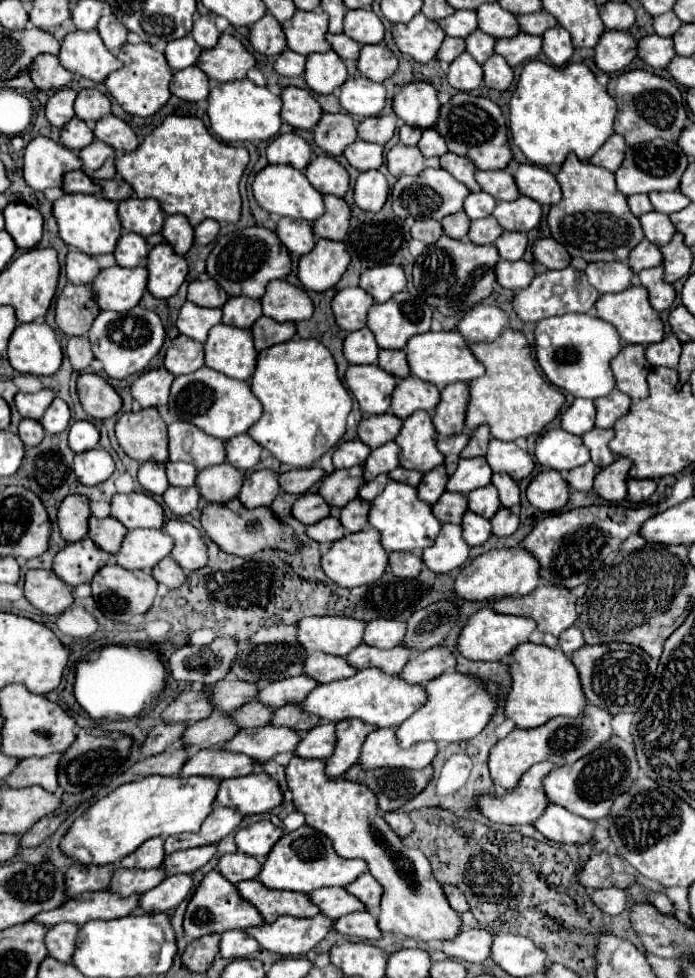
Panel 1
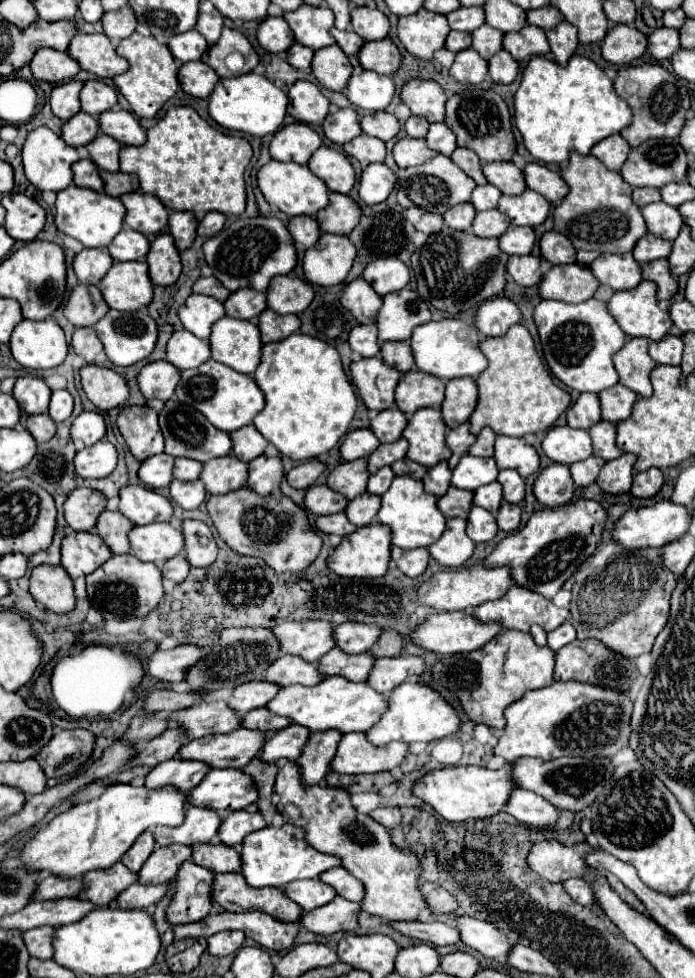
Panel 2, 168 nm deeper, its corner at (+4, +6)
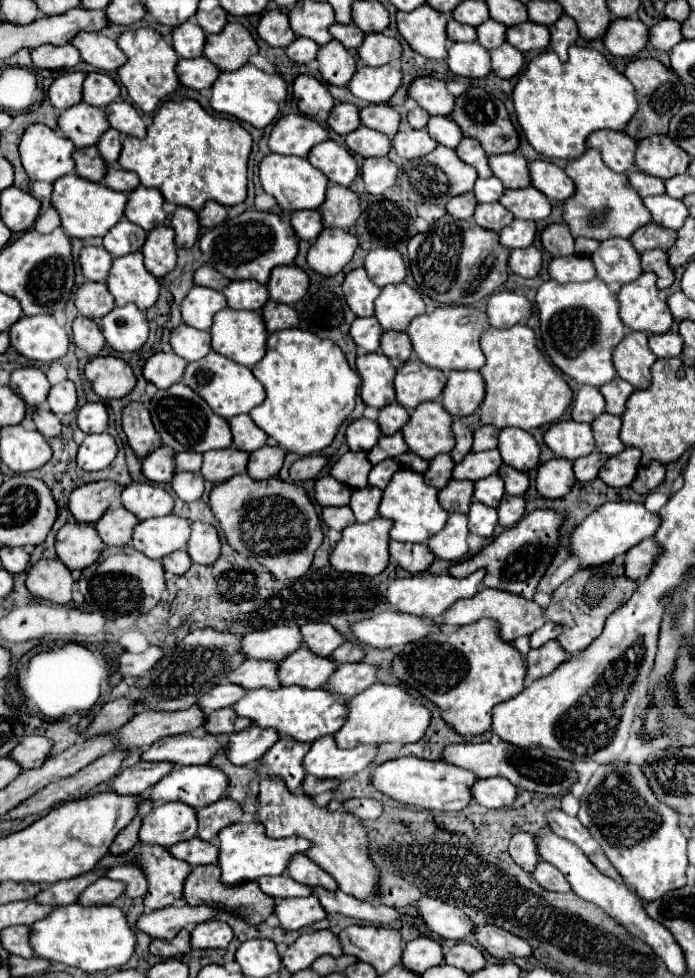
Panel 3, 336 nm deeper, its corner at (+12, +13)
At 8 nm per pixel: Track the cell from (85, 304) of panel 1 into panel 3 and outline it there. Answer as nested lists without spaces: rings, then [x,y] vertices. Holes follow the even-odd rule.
[[[86,281],[78,287],[74,305],[82,317],[96,321],[114,309],[114,297],[110,295],[106,283]]]

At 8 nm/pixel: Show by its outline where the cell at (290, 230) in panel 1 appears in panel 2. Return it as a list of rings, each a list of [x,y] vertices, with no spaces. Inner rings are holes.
[[[294,216],[288,222],[288,230],[292,234],[292,238],[302,244],[304,248],[312,248],[318,238],[320,238],[320,226],[316,222],[316,218],[308,218],[308,216]]]

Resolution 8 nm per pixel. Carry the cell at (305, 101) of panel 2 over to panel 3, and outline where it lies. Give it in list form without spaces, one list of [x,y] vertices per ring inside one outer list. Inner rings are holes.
[[[298,75],[292,83],[292,95],[298,101],[298,109],[306,117],[316,117],[318,113],[328,113],[334,107],[334,99],[312,75]]]

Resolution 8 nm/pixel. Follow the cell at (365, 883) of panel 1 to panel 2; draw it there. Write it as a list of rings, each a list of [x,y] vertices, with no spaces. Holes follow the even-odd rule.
[[[332,868],[326,870],[324,874],[320,874],[320,878],[324,884],[332,886],[336,890],[338,896],[352,900],[352,902],[360,902],[364,898],[364,886],[360,880],[352,878],[344,868]]]

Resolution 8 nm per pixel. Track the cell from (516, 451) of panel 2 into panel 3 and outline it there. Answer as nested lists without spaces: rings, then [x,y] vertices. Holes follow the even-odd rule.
[[[508,427],[500,431],[498,451],[502,455],[502,461],[518,471],[528,471],[536,467],[540,457],[540,447],[534,441],[534,437],[528,431],[516,427]]]

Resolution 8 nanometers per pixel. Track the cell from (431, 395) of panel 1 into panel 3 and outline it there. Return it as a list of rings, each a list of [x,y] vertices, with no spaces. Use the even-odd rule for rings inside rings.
[[[412,357],[396,371],[394,389],[396,401],[412,411],[424,401],[436,401],[446,385],[446,375],[440,369],[432,369]]]

